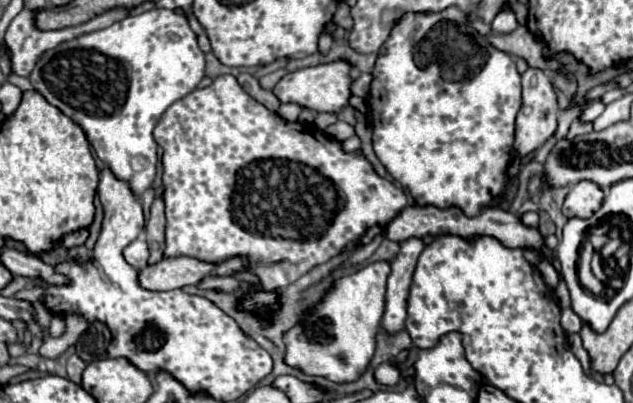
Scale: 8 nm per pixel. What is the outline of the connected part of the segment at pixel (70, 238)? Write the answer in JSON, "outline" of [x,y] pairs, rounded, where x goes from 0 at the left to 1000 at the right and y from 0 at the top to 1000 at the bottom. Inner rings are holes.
{"outline":[[[123,571],[123,576],[107,581],[107,586],[98,596],[98,610],[117,615],[117,610],[130,610],[136,596],[139,596],[139,571]]]}

